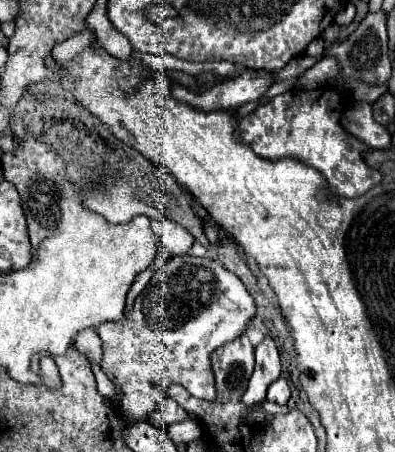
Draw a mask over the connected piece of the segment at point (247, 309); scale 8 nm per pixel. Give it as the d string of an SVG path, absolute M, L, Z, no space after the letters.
M190 255L190 261L188 261L186 257L184 257L184 261L180 261L178 257L174 257L174 261L176 261L176 273L174 273L174 281L168 279L168 287L164 287L164 285L160 287L158 283L152 285L152 281L150 281L150 283L146 285L146 289L136 297L134 309L132 309L132 313L130 313L126 319L122 319L122 321L118 321L118 323L102 323L102 325L98 327L98 335L100 335L100 339L102 339L102 363L100 363L100 367L102 367L102 371L108 375L108 379L122 389L122 401L120 401L122 411L124 411L128 417L136 419L136 421L146 421L146 419L150 417L150 413L158 407L158 403L162 403L162 401L166 399L166 389L168 389L168 385L172 385L172 383L178 383L178 385L186 387L186 389L190 391L190 395L194 395L194 397L198 397L198 399L208 399L208 401L214 399L214 397L216 397L216 389L214 389L214 377L212 377L212 369L210 369L210 353L212 353L214 349L222 347L224 343L230 343L230 341L238 339L238 337L244 333L244 329L246 329L246 325L250 323L250 319L256 315L254 297L246 291L244 283L242 283L232 271L228 271L228 269L222 267L220 261L216 261L216 259L212 259L212 257L192 257L192 255Z

